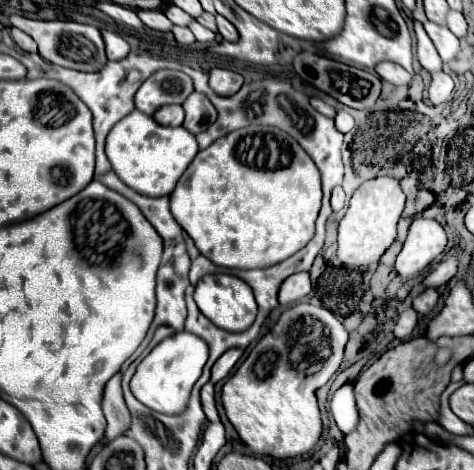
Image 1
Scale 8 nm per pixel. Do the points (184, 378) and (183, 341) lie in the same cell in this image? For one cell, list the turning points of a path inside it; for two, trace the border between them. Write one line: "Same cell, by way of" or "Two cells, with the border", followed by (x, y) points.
Same cell, by way of (186, 359)

